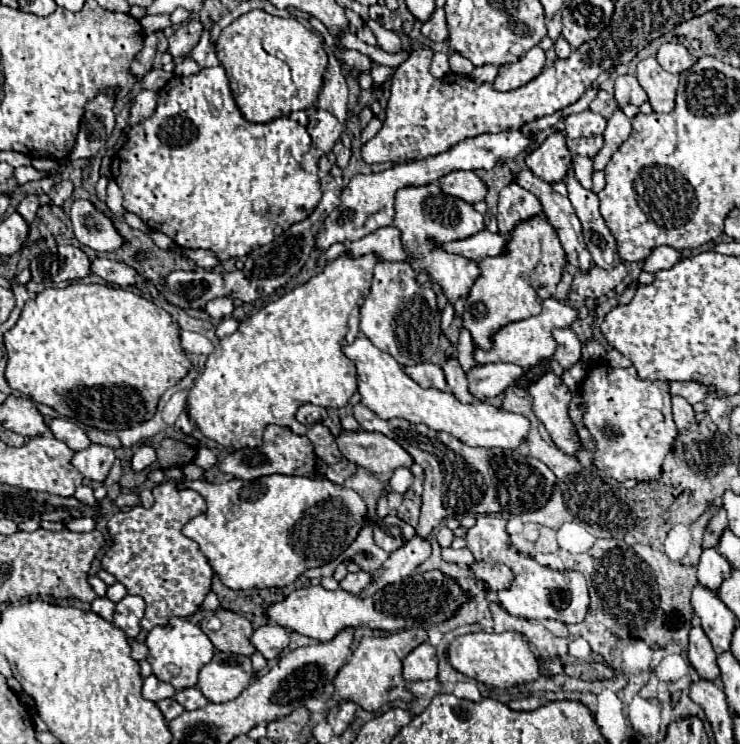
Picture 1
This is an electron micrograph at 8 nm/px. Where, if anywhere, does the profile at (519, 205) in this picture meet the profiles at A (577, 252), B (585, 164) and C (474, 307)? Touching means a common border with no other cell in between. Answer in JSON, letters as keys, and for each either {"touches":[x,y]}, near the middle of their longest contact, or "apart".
{"A":{"touches":[532,193]},"B":"apart","C":{"touches":[524,222]}}

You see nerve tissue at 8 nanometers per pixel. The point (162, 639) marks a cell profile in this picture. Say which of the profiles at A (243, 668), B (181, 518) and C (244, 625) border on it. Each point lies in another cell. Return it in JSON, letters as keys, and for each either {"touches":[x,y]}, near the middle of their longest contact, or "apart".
{"A":{"touches":[204,665]},"B":{"touches":[168,620]},"C":{"touches":[207,636]}}

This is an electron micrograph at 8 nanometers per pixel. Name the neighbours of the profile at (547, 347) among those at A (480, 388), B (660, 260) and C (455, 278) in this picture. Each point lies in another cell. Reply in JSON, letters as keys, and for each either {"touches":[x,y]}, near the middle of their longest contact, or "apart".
{"A":{"touches":[504,361]},"B":"apart","C":"apart"}

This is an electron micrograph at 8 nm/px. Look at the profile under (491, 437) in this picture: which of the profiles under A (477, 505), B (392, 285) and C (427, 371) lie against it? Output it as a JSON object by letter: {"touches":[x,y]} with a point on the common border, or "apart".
{"A":{"touches":[444,431]},"B":{"touches":[382,350]},"C":{"touches":[421,385]}}

